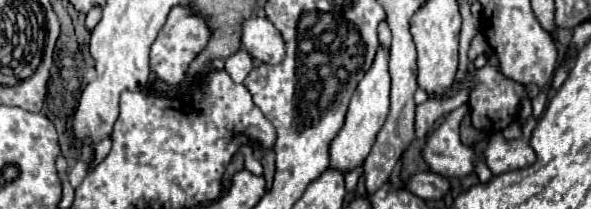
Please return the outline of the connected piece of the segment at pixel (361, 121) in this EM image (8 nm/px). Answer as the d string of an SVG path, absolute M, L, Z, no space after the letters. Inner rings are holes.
M380 46L374 58L372 68L364 74L364 78L360 80L358 88L354 90L354 96L350 100L348 106L348 114L346 114L346 124L340 130L340 134L332 140L330 146L330 168L336 168L340 172L348 172L356 166L360 166L370 148L372 142L376 140L376 134L380 132L386 116L388 116L388 108L390 108L390 72L388 72L388 60L390 60L390 52L388 48Z

